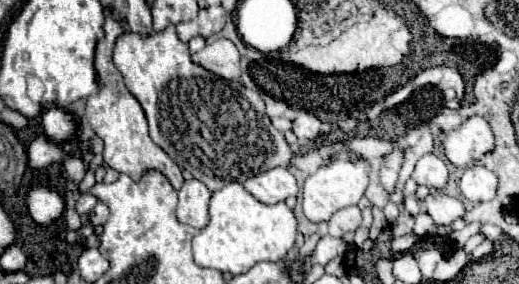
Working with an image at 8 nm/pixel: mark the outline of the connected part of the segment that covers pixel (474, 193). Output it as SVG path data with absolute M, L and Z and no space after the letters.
M475 165L465 169L459 181L459 187L469 201L491 201L497 191L497 177L493 171L481 165Z

